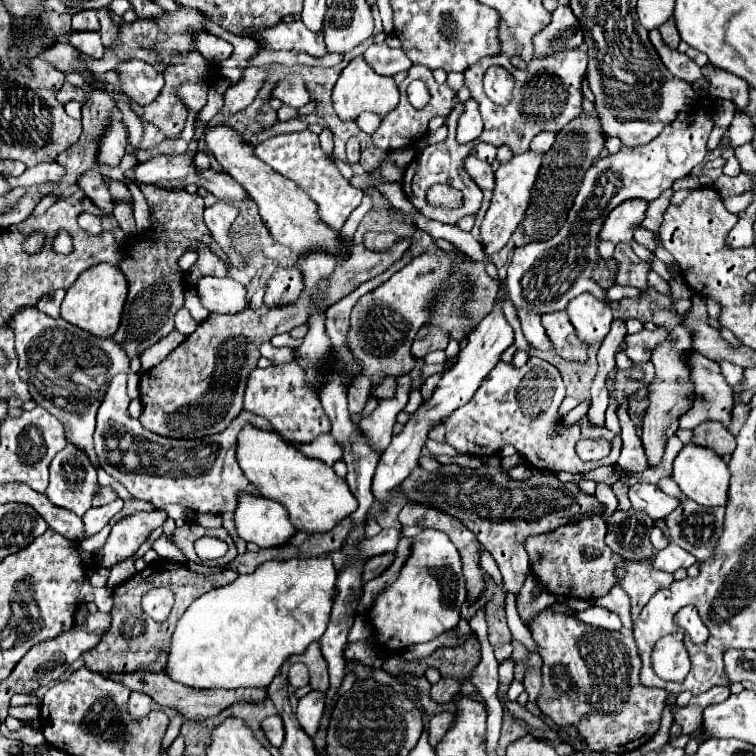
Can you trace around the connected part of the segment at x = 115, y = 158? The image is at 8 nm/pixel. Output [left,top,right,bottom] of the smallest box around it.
[98,120,128,166]

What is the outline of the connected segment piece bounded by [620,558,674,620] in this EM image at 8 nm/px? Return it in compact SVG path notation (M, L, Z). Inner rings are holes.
M654 558L624 560L624 578L620 580L620 586L632 600L632 620L648 604L652 594L660 588L668 588L672 580L672 574L654 568Z

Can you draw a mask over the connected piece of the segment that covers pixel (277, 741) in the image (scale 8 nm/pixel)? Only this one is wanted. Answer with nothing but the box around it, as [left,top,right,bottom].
[260,714,284,748]

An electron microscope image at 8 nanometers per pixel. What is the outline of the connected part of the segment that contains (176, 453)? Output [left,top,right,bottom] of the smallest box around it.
[94,374,272,514]

